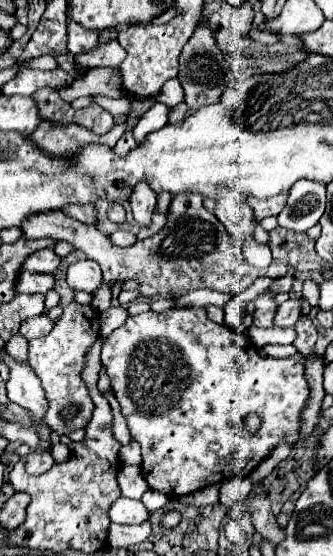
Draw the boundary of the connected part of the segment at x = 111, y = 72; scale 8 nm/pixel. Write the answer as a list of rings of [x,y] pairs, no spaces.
[[[98,67],[88,70],[82,79],[75,80],[71,86],[58,90],[61,98],[71,103],[88,95],[101,95],[118,99],[126,95],[119,77],[119,67]]]

